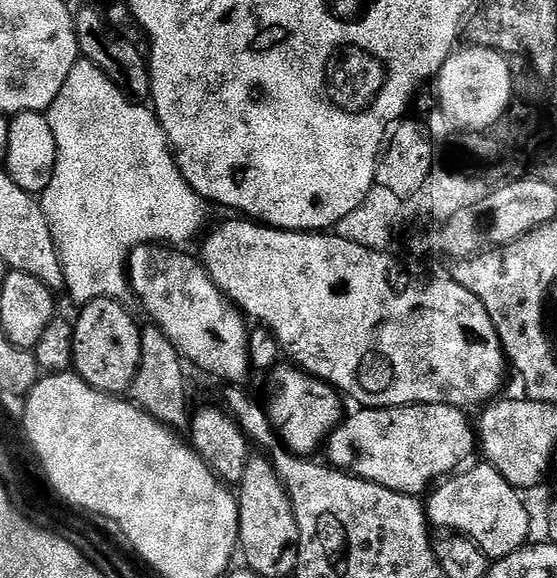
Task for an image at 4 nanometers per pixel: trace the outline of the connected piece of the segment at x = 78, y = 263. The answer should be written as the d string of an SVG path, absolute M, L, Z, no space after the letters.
M81 59L46 111L50 131L54 131L56 166L39 202L60 256L64 289L76 307L89 305L94 299L131 302L134 294L128 280L128 260L132 252L139 245L188 241L204 225L206 202L180 174L174 150L155 112L147 104L135 105L131 99L93 61Z

